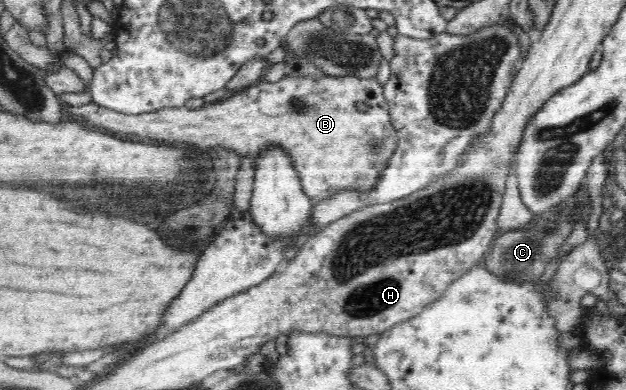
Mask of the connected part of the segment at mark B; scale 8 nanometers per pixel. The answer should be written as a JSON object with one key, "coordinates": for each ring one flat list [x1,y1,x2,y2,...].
{"coordinates":[[284,76,275,83,264,81,256,82,248,87,247,91,236,91,229,94,221,102,205,103,200,108,188,109,186,106,181,107,164,107,149,113,139,115,122,114,115,110,110,110,108,107,103,107,95,104,94,102,87,103,81,106,71,106,61,103,61,111,65,110,69,112,69,115,77,116,77,119,85,120,85,123,89,123,89,126,95,125,95,127,101,127,101,129,107,129,107,131,113,131,117,135,137,135,139,139,153,139,153,141,165,141,165,143,193,143,195,147,201,147,201,151,211,151,209,147,221,146,221,148,227,148,237,152,240,157,245,155,251,156,253,162,257,165,258,153,262,151,266,145,280,145,288,154,292,157,293,164,296,167,296,171,300,175,301,185,303,191,307,194,313,202,327,198,333,195,334,192,338,192,344,189,358,189,363,191,369,191,377,183,378,176,381,175,386,169,386,164,389,163,394,151,398,144,398,137,393,128,392,116,389,111,389,106,384,97,384,87,380,85,376,77,369,79,359,79,357,76]]}

